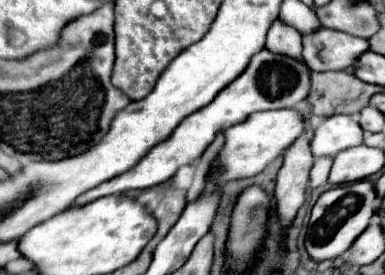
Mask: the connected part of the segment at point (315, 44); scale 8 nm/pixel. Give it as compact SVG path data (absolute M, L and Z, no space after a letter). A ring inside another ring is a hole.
M323 28L315 34L303 35L302 44L303 60L313 72L345 70L369 50L369 40L365 38Z

